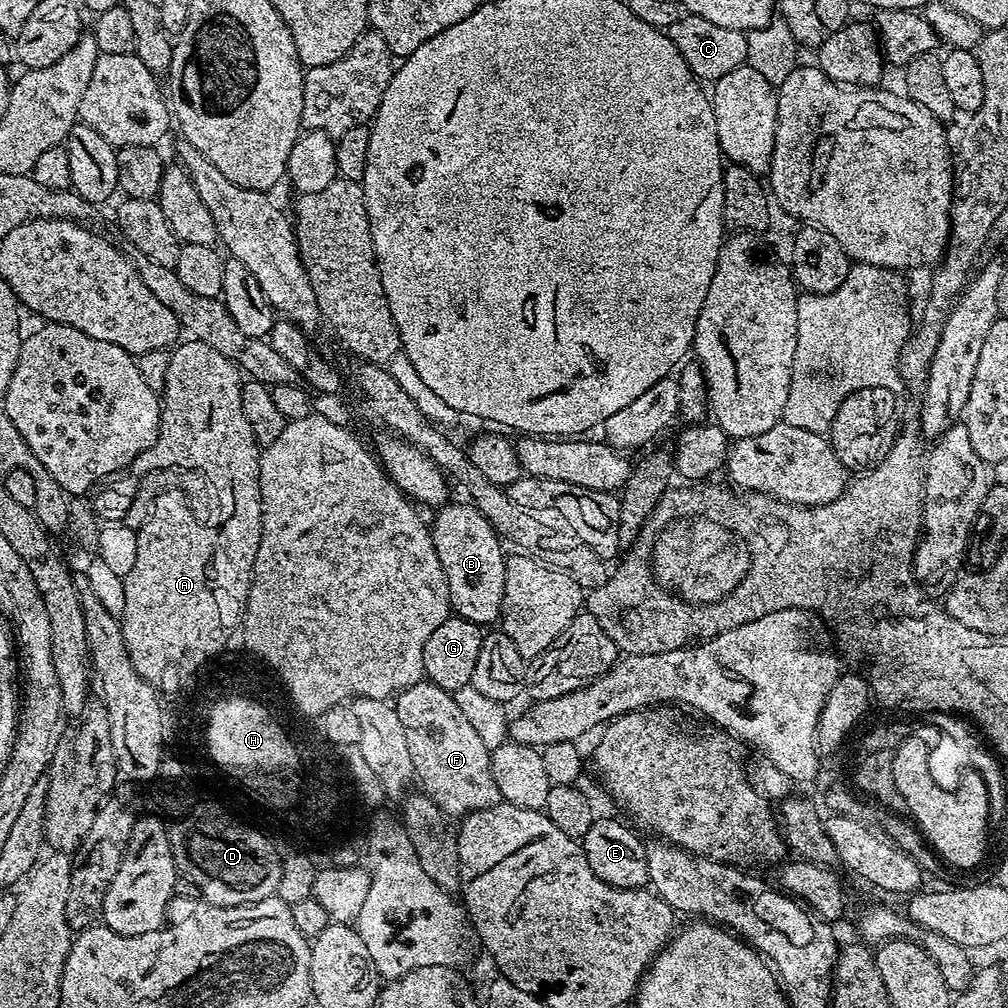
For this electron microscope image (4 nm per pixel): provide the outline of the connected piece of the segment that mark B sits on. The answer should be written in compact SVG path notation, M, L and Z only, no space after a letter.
M471 502L449 503L441 507L436 516L436 528L431 529L432 541L442 562L444 582L448 586L451 611L471 624L495 625L500 618L500 607L506 586L505 545L497 536L492 523Z

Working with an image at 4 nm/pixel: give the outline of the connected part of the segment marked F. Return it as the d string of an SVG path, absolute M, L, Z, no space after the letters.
M425 678L399 693L395 697L394 707L406 730L406 746L410 746L412 771L418 784L420 780L424 787L421 788L423 795L440 805L449 817L463 818L469 812L492 808L501 803L501 799L494 782L490 752L452 695Z

